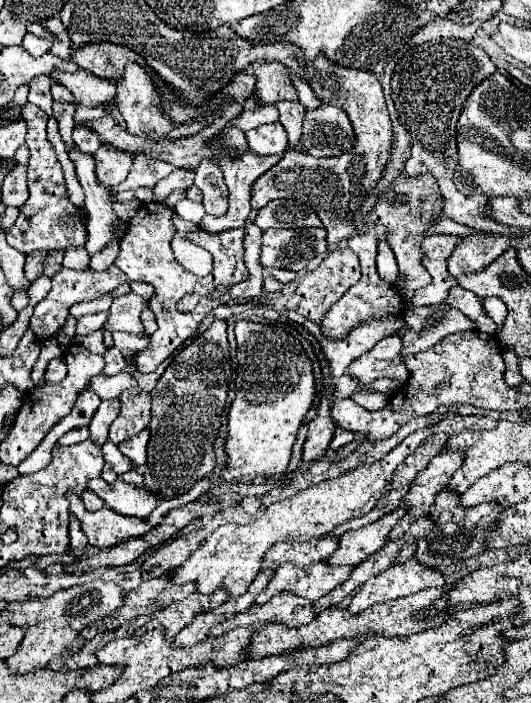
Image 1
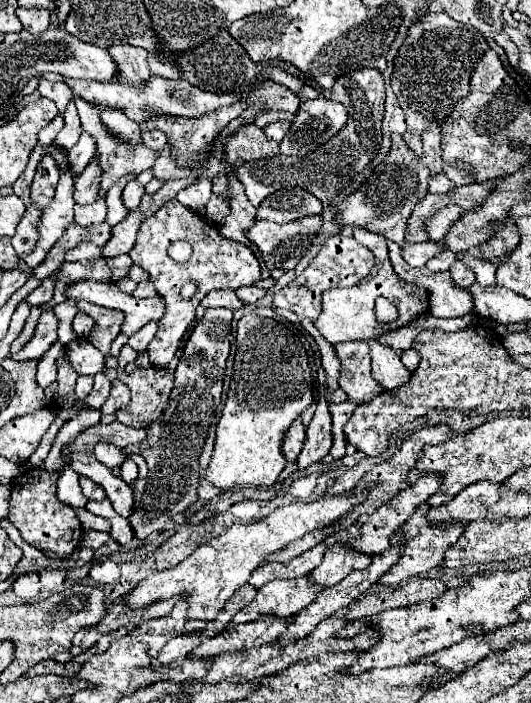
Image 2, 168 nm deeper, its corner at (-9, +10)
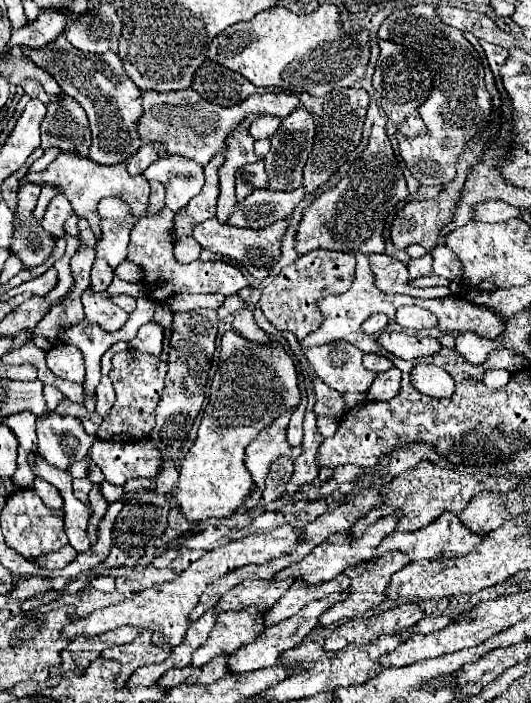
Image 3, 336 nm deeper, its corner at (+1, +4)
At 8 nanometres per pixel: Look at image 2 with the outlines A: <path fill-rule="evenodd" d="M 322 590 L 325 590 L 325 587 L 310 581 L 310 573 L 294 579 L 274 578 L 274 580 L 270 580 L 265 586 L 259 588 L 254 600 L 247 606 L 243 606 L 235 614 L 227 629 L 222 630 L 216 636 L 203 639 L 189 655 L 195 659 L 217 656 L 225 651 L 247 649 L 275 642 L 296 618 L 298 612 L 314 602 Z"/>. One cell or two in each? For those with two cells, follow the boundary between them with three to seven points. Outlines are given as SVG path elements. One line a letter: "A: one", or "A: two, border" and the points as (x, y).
A: two, border (295, 615), (279, 617), (274, 613), (261, 614), (257, 618), (238, 622), (227, 629)

